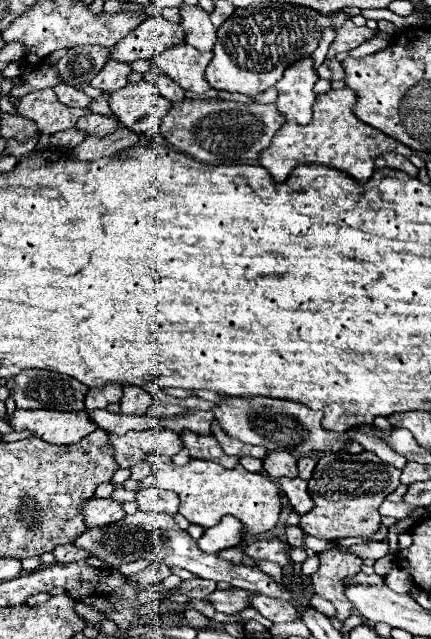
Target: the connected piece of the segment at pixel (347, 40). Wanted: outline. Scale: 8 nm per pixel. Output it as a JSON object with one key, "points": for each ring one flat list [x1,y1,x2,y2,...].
{"points":[[347,20,339,30,337,30,337,38,333,40,329,52,327,52,327,58,333,58,335,54,341,54,341,52,349,52,353,48,357,48,359,44,371,40,377,36,377,30,371,30,367,26,359,28,355,26,351,20]]}

